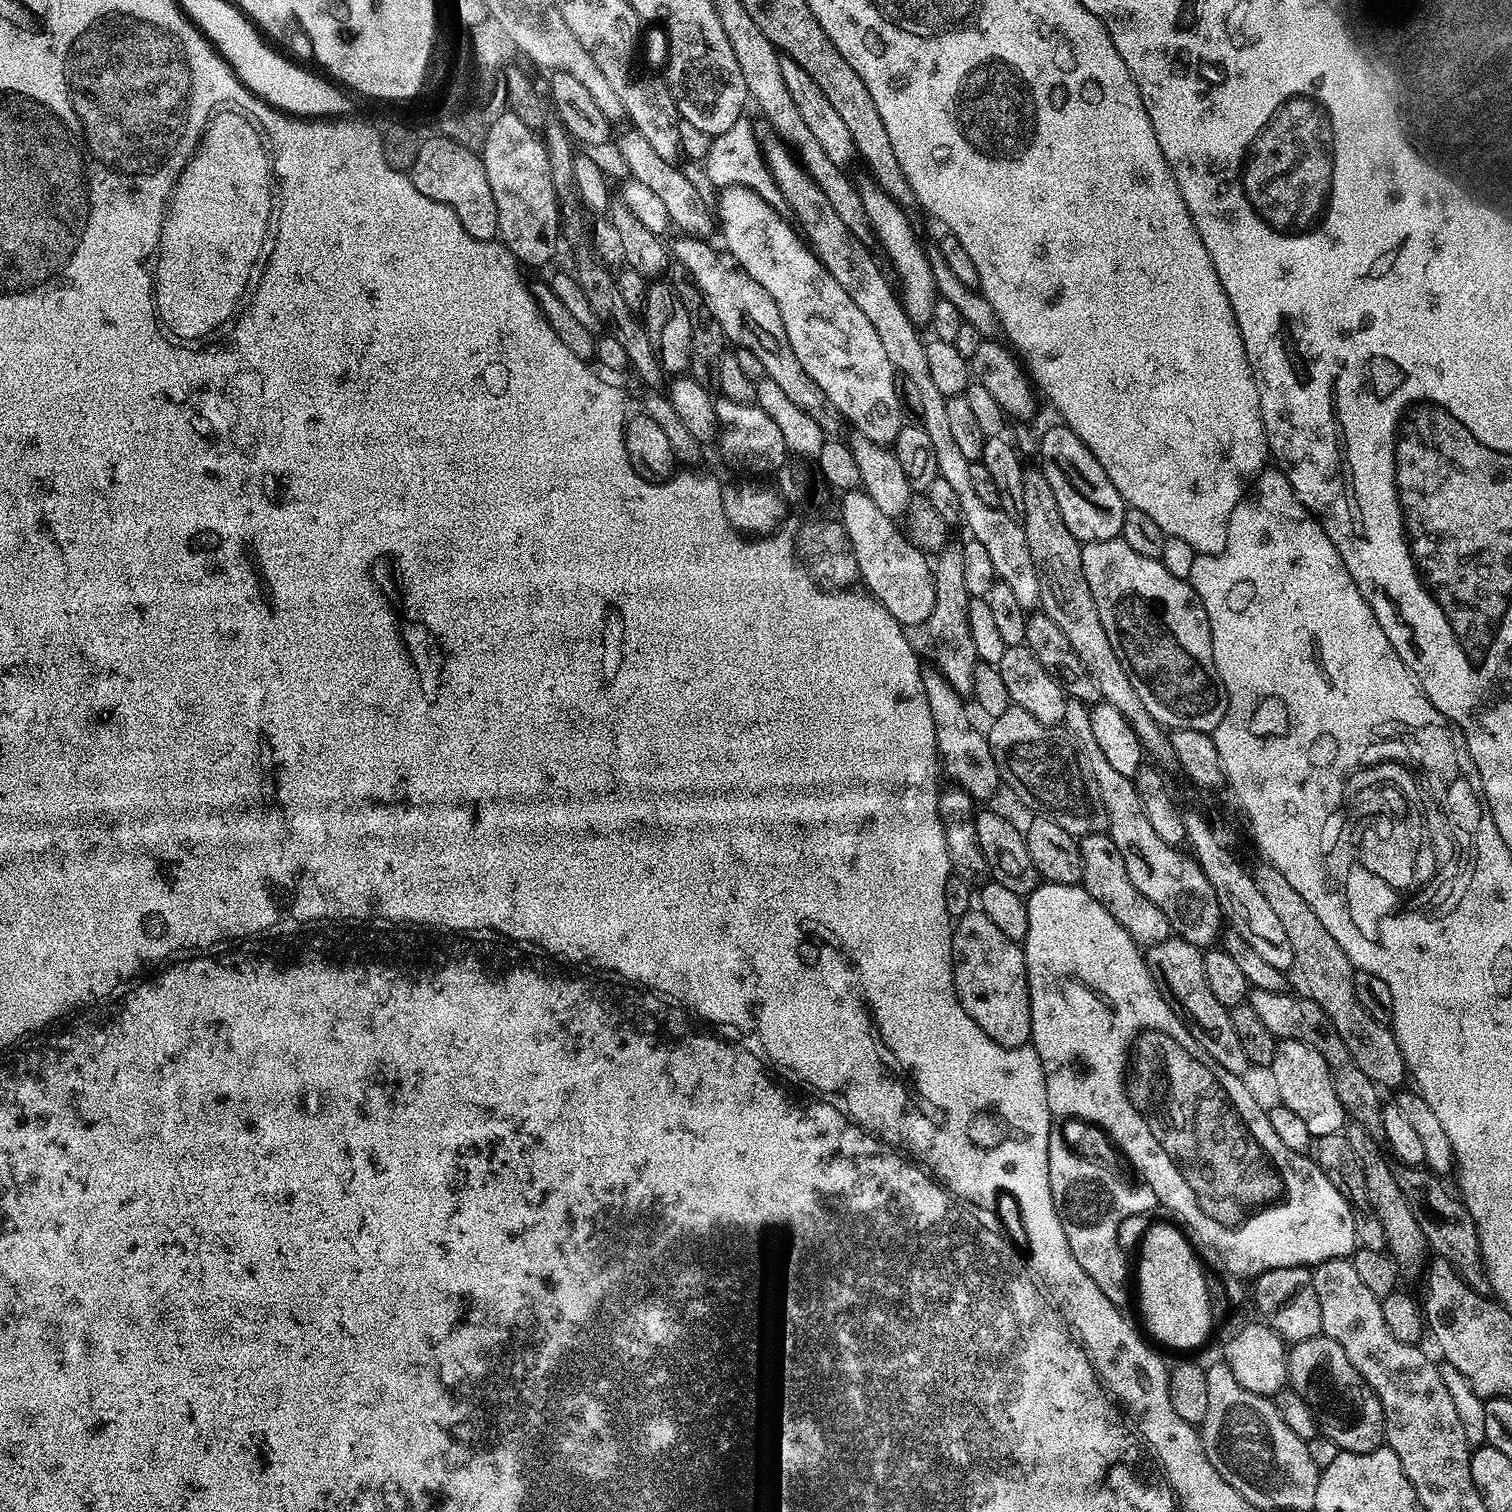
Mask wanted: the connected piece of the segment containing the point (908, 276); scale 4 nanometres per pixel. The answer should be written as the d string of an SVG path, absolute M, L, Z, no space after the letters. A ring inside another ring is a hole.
M872 186L869 189L869 192L867 190L863 193L866 214L869 215L870 226L873 227L879 247L881 249L884 247L904 282L904 292L902 288L904 308L913 321L922 326L927 325L932 318L932 302L937 299L938 293L925 245L923 243L920 245L916 241L916 232L908 222L908 214L905 209L893 202L879 188Z

